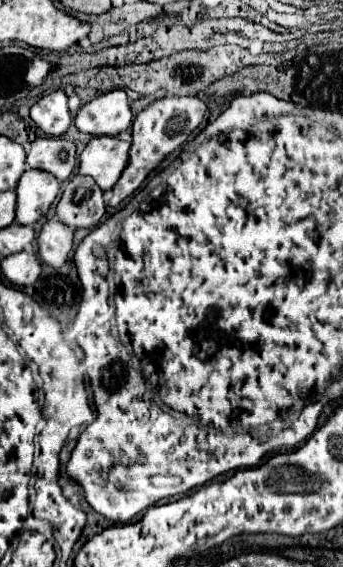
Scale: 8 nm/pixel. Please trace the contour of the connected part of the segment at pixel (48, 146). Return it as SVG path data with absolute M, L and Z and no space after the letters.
M39 137L31 143L31 151L27 153L27 165L31 169L47 171L59 181L65 181L75 167L75 145L65 139Z

